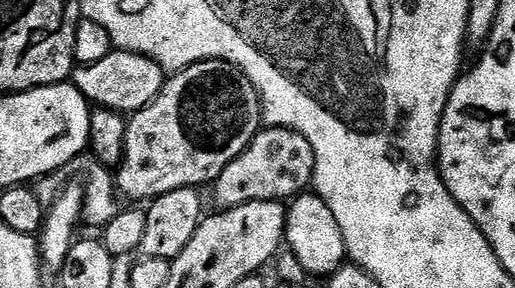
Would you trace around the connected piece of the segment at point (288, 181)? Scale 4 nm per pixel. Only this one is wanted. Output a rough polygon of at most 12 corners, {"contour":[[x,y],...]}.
{"contour":[[265,127],[212,189],[221,209],[311,185],[301,133]]}

